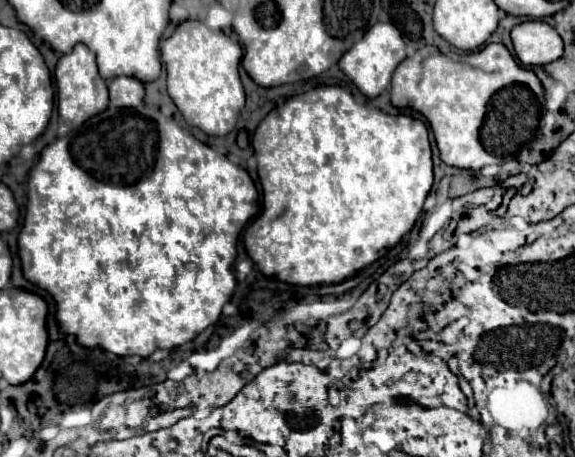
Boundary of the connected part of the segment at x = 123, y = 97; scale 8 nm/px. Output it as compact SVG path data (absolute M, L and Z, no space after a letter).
M115 77L107 81L111 105L137 107L143 103L143 83L135 77Z

